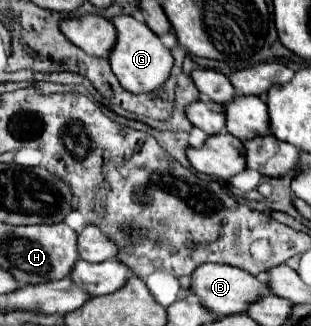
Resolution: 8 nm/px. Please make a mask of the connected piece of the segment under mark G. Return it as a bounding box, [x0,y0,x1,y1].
[108,16,174,94]

